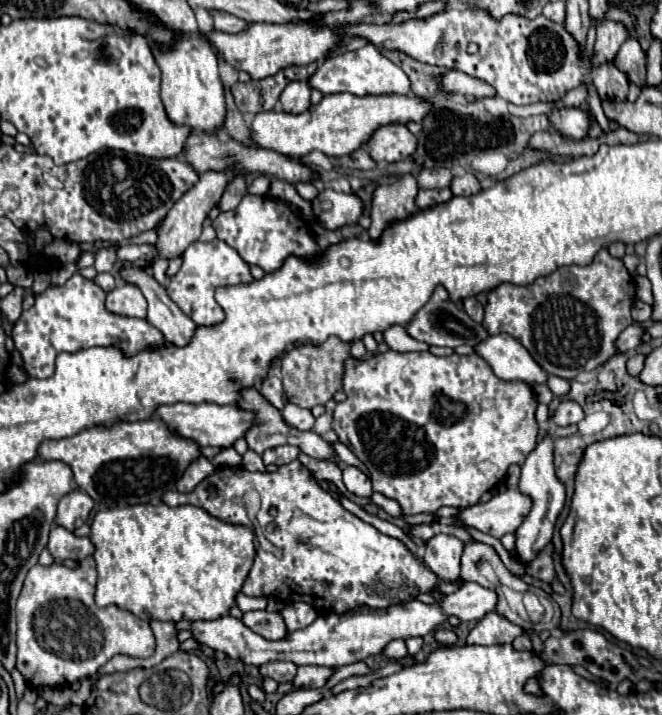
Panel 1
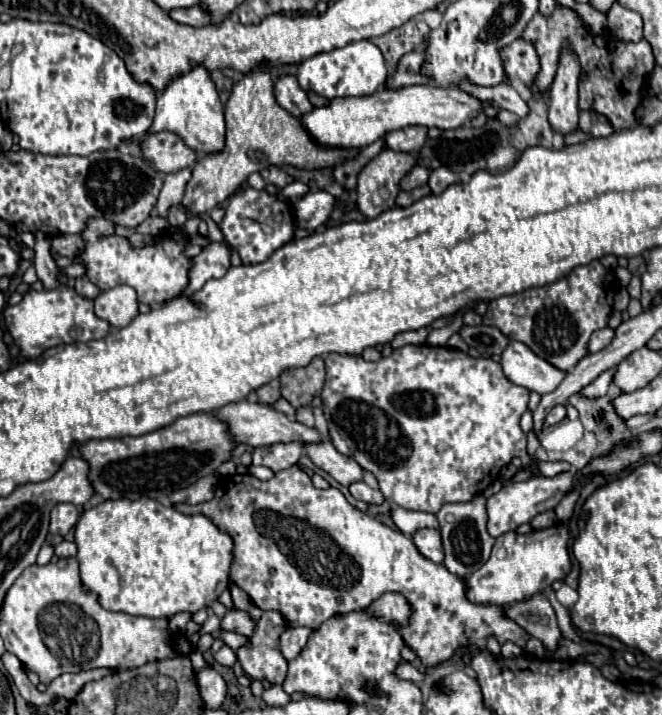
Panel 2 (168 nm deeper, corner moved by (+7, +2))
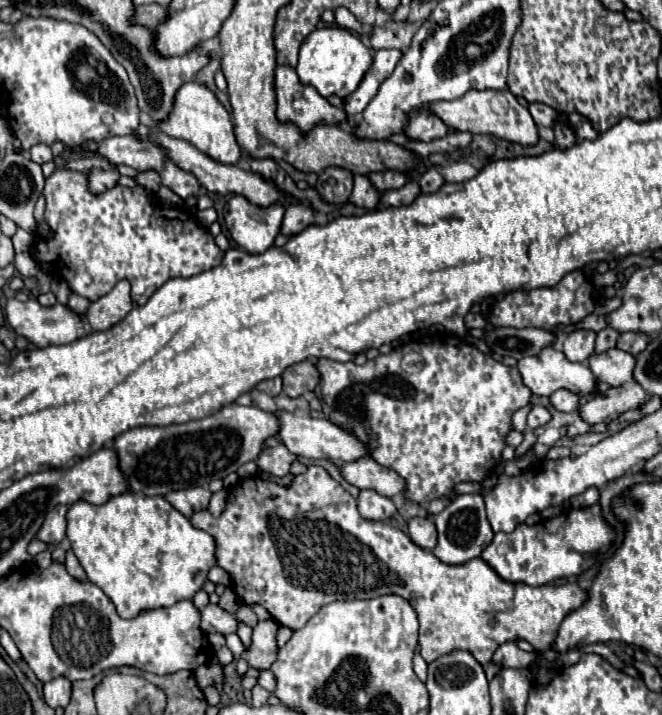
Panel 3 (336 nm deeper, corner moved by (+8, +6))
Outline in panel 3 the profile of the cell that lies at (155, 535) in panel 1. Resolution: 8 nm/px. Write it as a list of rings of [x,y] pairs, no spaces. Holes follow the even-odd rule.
[[[122,493],[122,495],[116,495],[116,497],[110,497],[104,505],[92,505],[92,503],[86,503],[86,501],[76,501],[70,509],[68,509],[68,539],[70,539],[70,545],[72,545],[72,551],[76,553],[82,569],[86,571],[88,579],[92,583],[96,583],[110,599],[112,603],[116,605],[116,611],[120,617],[124,619],[132,619],[136,617],[140,611],[144,609],[158,609],[158,607],[170,607],[178,601],[184,601],[184,599],[192,599],[196,591],[200,591],[204,587],[204,583],[208,581],[208,571],[216,565],[216,539],[212,539],[212,535],[208,535],[206,531],[200,531],[198,527],[192,527],[192,523],[180,513],[176,511],[164,497],[148,497],[148,495],[138,495],[138,493]]]

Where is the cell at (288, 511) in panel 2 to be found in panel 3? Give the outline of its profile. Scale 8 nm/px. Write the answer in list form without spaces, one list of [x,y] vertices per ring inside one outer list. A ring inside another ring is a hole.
[[[310,465],[310,471],[306,471],[304,475],[296,475],[296,479],[292,481],[292,487],[284,489],[280,487],[278,483],[274,481],[266,481],[266,479],[260,479],[260,477],[254,477],[254,483],[252,481],[238,481],[230,491],[228,491],[228,503],[226,503],[226,509],[214,517],[208,509],[200,509],[196,511],[192,517],[190,517],[190,523],[198,529],[204,529],[208,531],[214,539],[216,539],[216,559],[218,559],[218,565],[230,573],[232,577],[232,591],[238,595],[238,599],[242,603],[260,603],[262,607],[268,609],[268,613],[280,623],[280,625],[286,625],[290,627],[292,631],[298,631],[300,627],[304,627],[308,623],[308,619],[326,603],[332,603],[332,601],[346,601],[346,599],[370,599],[370,597],[378,597],[378,595],[386,595],[386,593],[396,593],[396,595],[402,595],[404,599],[408,599],[412,603],[412,607],[416,609],[418,613],[418,621],[420,621],[420,635],[418,635],[418,645],[420,645],[420,655],[424,657],[426,663],[432,663],[436,661],[438,657],[442,655],[448,655],[452,651],[468,651],[474,655],[474,659],[482,665],[486,665],[494,651],[506,643],[506,641],[518,641],[518,639],[524,639],[528,641],[536,651],[546,651],[552,643],[554,643],[554,637],[556,637],[556,631],[562,623],[562,619],[578,609],[584,599],[586,599],[586,591],[582,591],[578,587],[578,583],[566,583],[566,585],[542,585],[542,587],[530,587],[530,585],[524,585],[524,583],[506,583],[502,581],[494,569],[490,569],[482,559],[472,559],[464,565],[446,565],[442,563],[440,559],[436,559],[434,553],[418,547],[416,543],[412,543],[412,539],[402,533],[400,529],[392,527],[390,523],[384,523],[384,521],[370,521],[370,519],[364,519],[358,511],[358,505],[356,505],[356,499],[346,491],[342,489],[340,483],[336,483],[326,469],[322,467],[316,467],[316,465]]]

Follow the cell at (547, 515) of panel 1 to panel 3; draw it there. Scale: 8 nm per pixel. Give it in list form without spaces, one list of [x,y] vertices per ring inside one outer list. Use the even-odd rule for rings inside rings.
[[[612,327],[602,329],[602,331],[598,333],[598,337],[596,337],[594,353],[598,355],[598,353],[604,353],[604,351],[608,351],[608,349],[614,349],[616,343],[618,343],[618,335],[620,335],[620,331],[612,331]]]

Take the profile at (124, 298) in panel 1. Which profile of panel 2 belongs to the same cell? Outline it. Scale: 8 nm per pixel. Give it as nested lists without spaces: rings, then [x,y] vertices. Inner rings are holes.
[[[117,285],[109,291],[103,291],[95,299],[95,315],[107,321],[113,329],[125,327],[133,315],[137,315],[137,295],[129,285]]]

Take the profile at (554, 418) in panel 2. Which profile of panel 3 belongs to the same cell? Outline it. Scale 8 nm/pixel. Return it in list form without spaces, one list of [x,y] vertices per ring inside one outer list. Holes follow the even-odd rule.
[[[534,405],[532,411],[528,413],[528,429],[542,427],[542,425],[546,425],[550,419],[552,419],[552,415],[550,415],[550,411],[548,411],[546,407],[542,407],[542,405]]]

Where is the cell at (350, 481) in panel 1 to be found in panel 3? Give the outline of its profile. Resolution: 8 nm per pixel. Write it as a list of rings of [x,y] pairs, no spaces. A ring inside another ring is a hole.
[[[368,489],[360,491],[358,509],[364,519],[372,519],[372,521],[386,521],[396,515],[396,507],[388,497],[376,491],[368,491]]]

